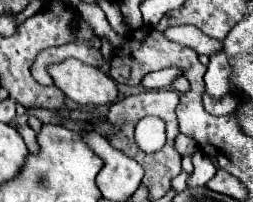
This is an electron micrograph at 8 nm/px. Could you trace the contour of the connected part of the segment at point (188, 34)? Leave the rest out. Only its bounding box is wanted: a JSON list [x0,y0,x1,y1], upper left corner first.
[162,26,222,56]

